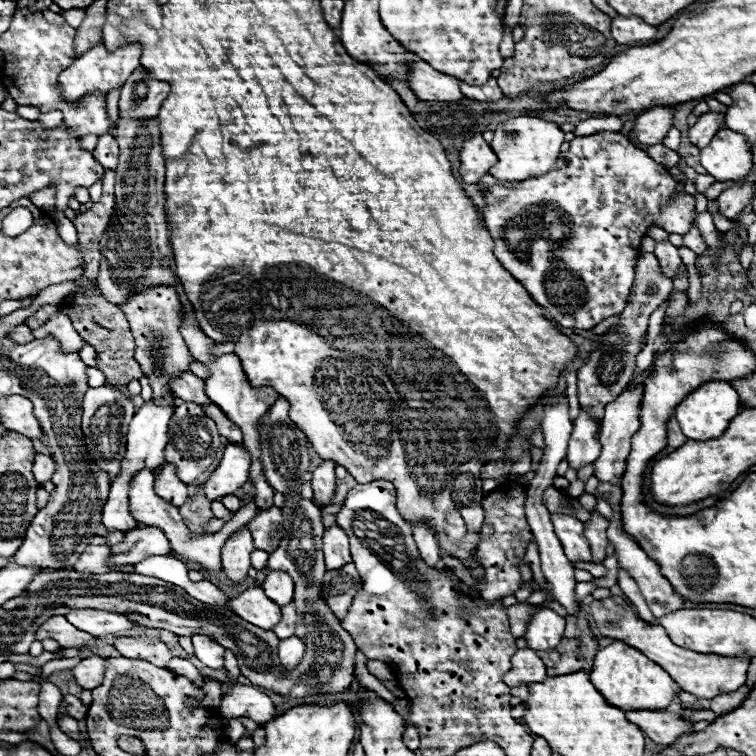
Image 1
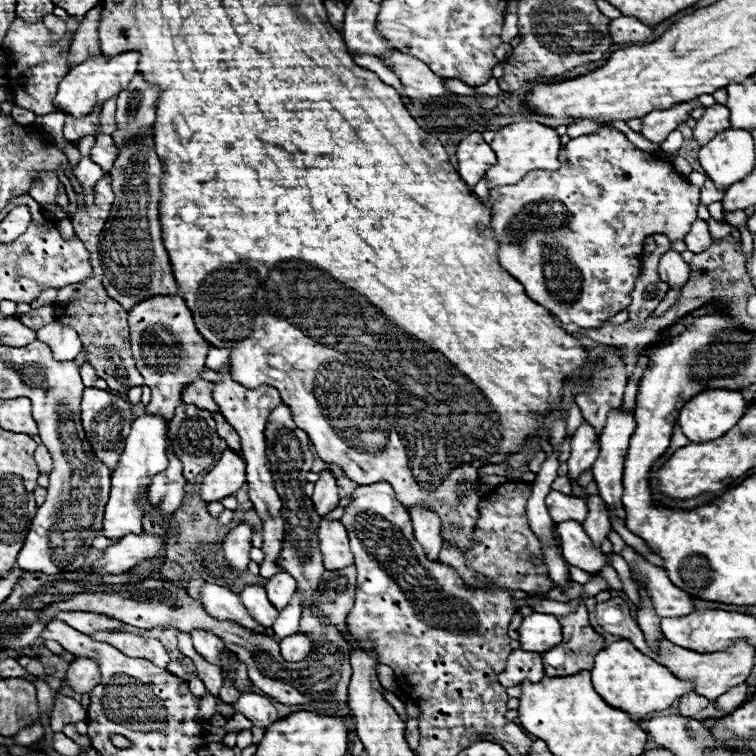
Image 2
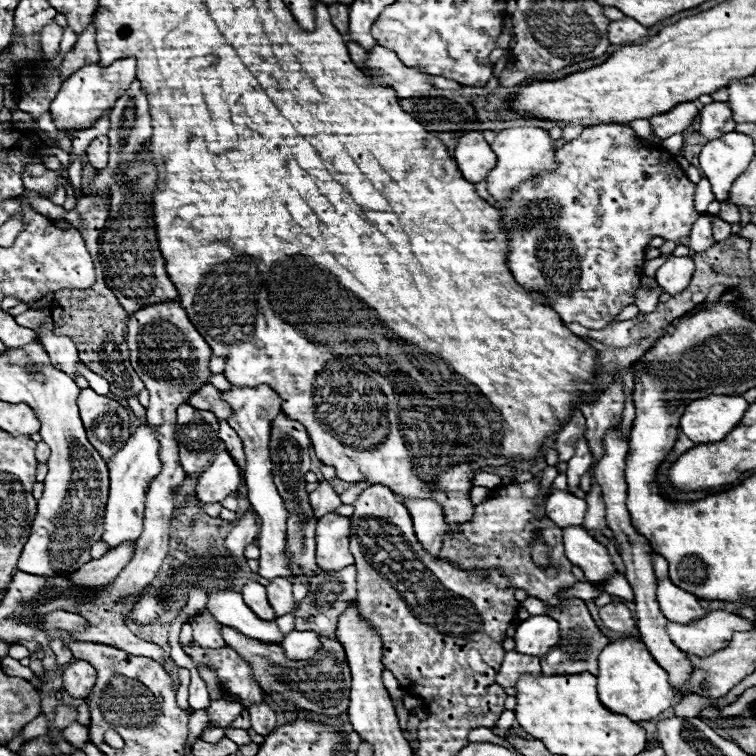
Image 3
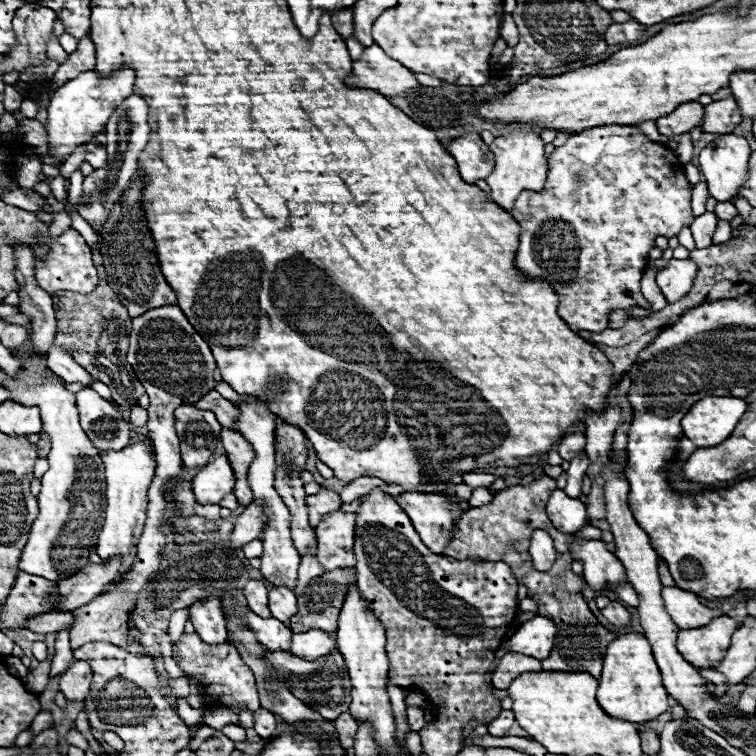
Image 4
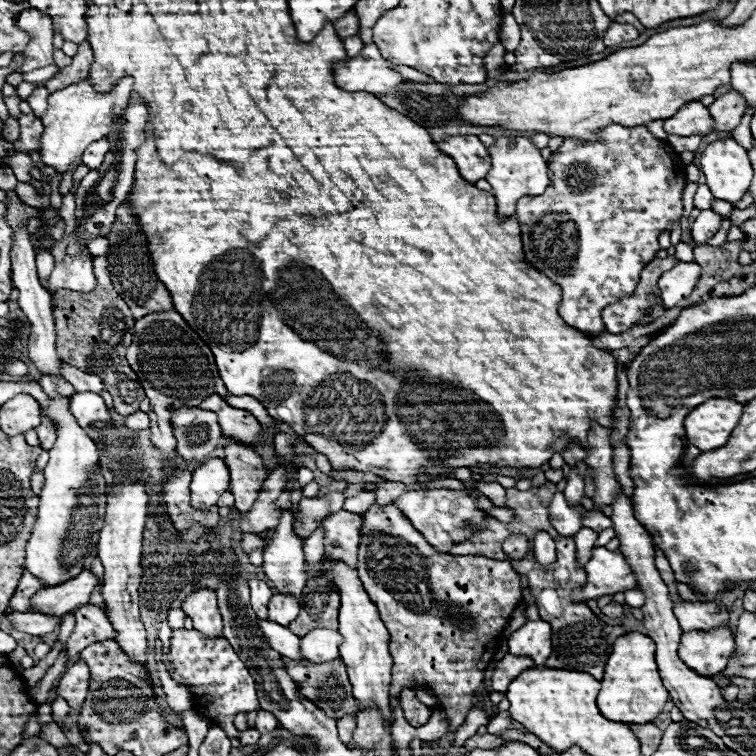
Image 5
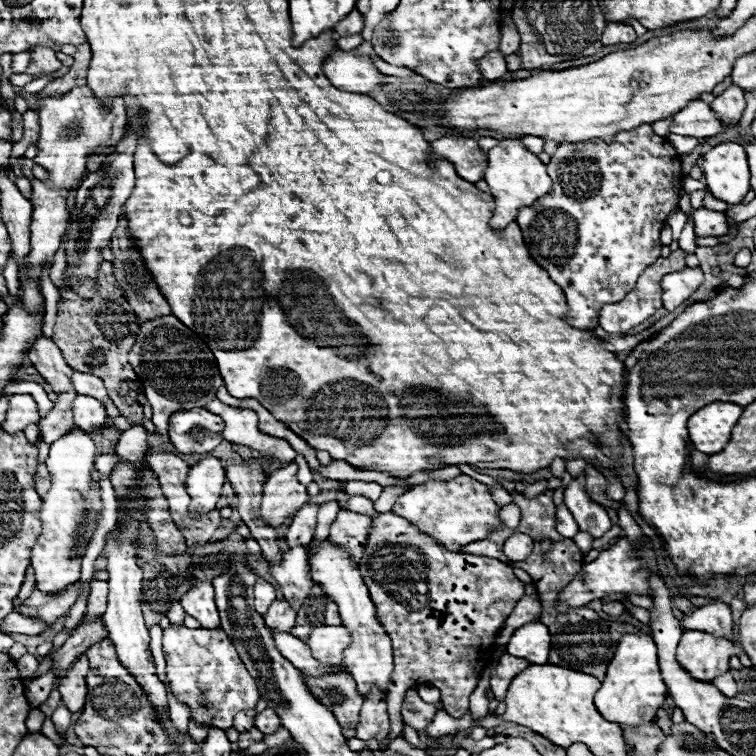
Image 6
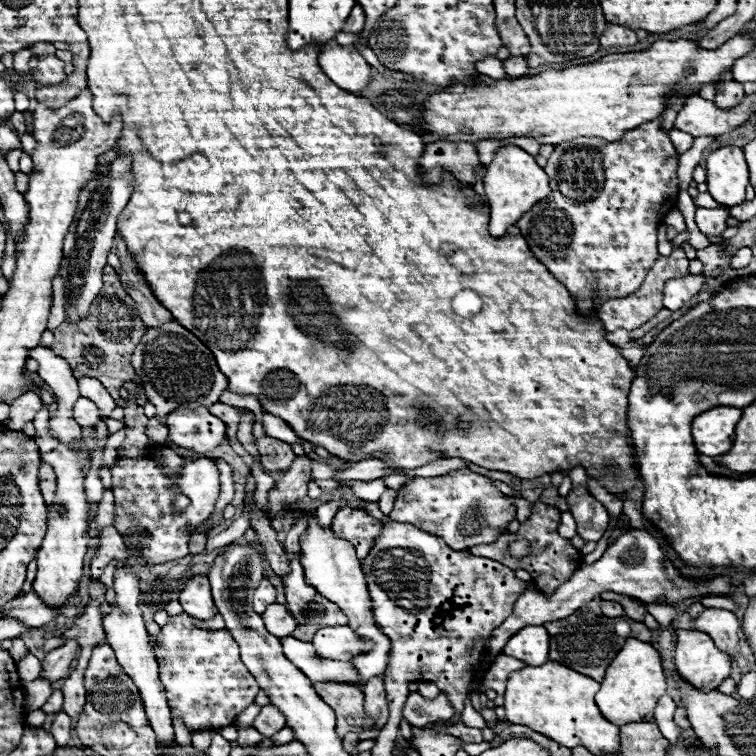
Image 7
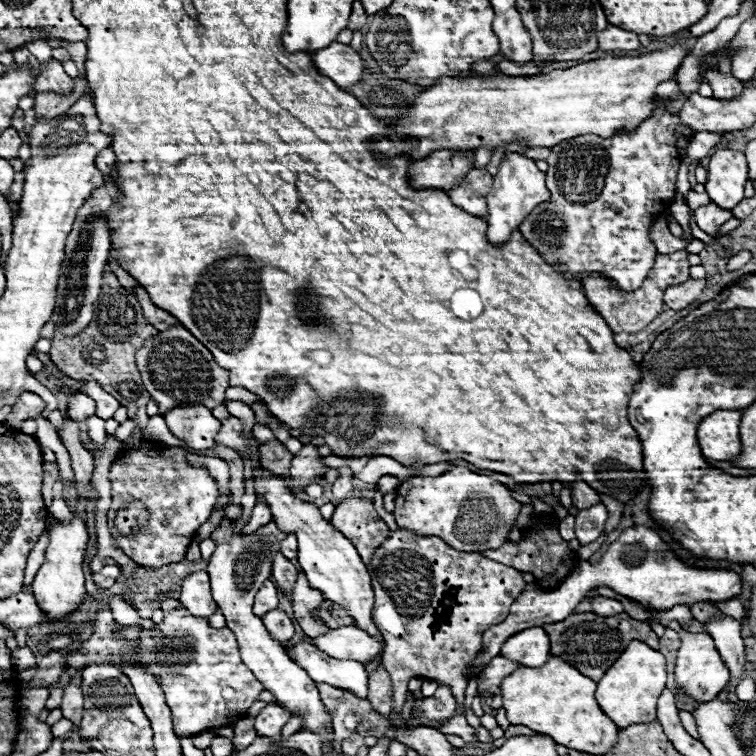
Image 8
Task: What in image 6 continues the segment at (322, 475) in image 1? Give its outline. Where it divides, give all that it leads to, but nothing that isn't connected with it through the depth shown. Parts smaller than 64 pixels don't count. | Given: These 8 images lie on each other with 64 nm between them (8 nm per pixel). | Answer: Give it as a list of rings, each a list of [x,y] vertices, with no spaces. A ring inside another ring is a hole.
[[[308,504],[296,512],[286,532],[288,546],[306,546],[312,540],[316,528],[316,514],[318,514],[318,506],[308,506]]]

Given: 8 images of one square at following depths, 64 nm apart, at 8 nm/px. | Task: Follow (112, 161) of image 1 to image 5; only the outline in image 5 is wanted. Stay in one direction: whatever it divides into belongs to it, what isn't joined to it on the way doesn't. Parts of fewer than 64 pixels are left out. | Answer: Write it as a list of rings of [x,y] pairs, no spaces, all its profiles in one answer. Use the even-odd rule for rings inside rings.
[[[98,140],[98,142],[94,142],[92,146],[88,146],[88,150],[84,152],[82,162],[84,162],[90,170],[100,168],[106,152],[108,152],[108,140]]]

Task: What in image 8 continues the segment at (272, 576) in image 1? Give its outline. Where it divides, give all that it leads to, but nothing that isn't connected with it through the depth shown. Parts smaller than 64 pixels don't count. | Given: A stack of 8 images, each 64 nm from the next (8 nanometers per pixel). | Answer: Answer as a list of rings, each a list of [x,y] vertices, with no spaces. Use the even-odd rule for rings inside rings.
[[[270,610],[264,618],[262,618],[266,630],[272,634],[272,638],[276,638],[276,642],[284,644],[294,636],[294,626],[292,620],[282,612],[282,610]]]

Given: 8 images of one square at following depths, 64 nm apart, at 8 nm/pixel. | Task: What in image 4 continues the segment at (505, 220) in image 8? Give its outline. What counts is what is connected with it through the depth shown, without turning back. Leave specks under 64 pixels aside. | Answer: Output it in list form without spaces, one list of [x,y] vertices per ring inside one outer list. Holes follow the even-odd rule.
[[[510,132],[504,136],[498,136],[490,150],[494,152],[494,170],[486,178],[490,184],[490,196],[492,200],[502,208],[510,210],[514,206],[514,200],[524,190],[542,190],[544,178],[548,174],[548,162],[544,156],[544,144],[536,132]]]

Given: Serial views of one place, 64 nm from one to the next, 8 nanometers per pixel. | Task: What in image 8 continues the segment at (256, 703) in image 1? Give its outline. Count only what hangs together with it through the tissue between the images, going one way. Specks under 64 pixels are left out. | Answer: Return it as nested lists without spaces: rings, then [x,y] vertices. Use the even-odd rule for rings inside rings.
[[[268,704],[264,710],[260,710],[260,714],[256,716],[256,730],[260,736],[268,736],[268,738],[280,738],[280,730],[282,726],[290,720],[292,714],[288,714],[288,710],[276,706],[276,704]]]

